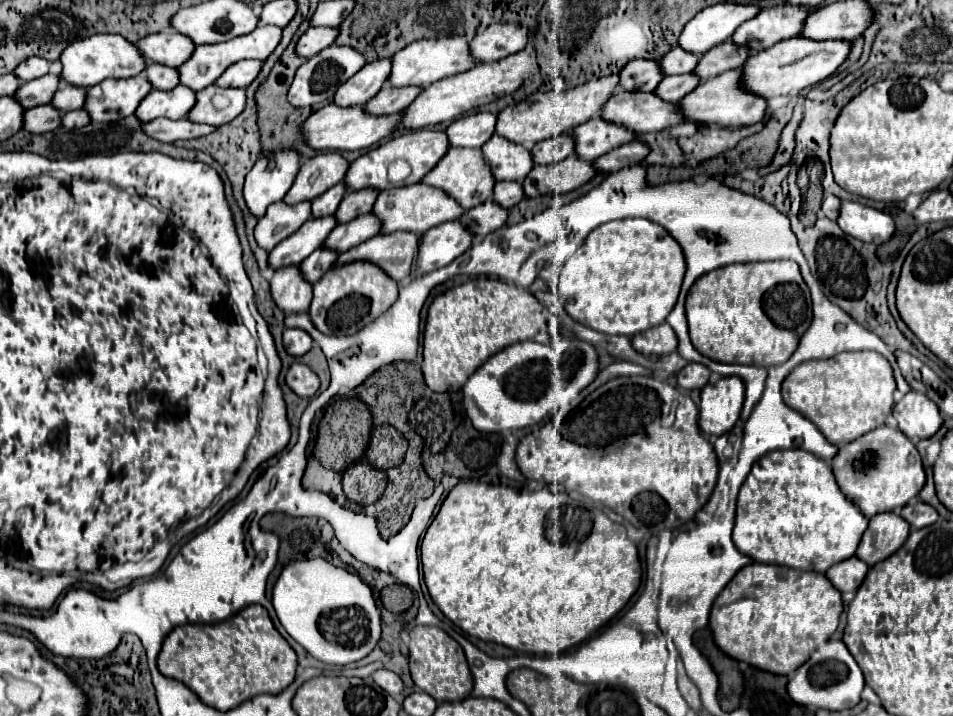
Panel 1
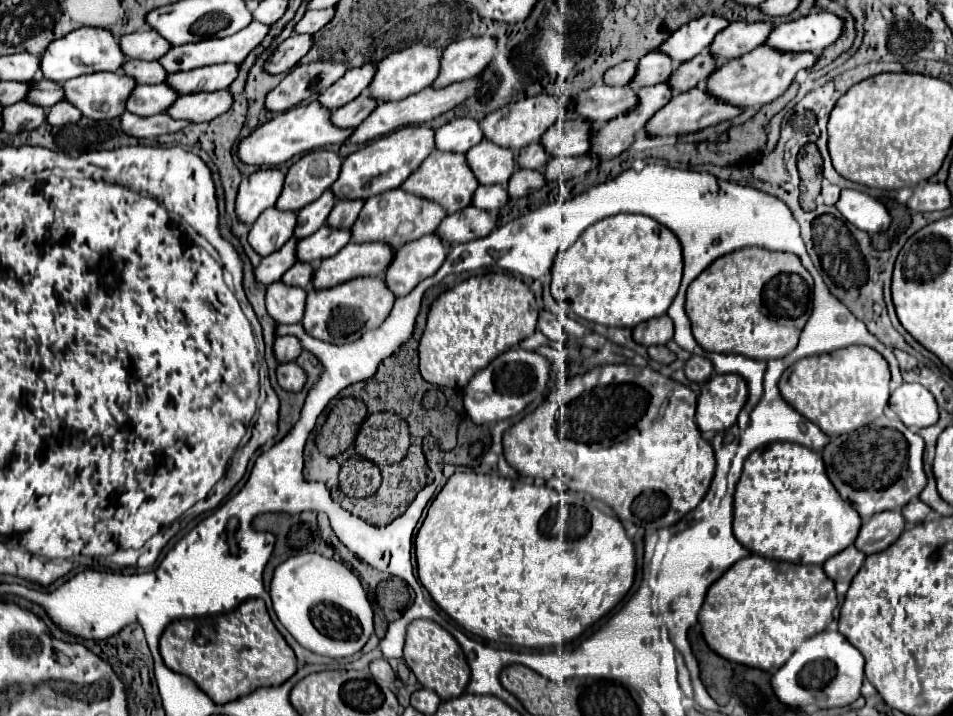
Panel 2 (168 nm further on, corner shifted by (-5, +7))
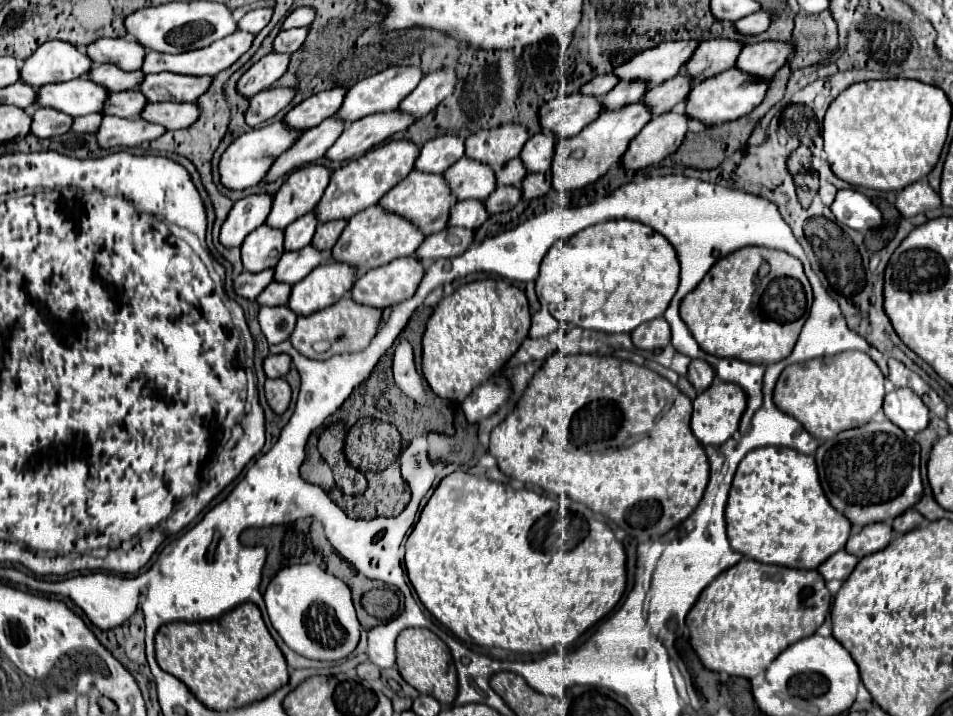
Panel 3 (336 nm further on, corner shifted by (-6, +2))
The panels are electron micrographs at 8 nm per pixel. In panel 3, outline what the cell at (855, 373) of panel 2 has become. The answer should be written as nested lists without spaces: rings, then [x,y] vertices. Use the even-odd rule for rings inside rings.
[[[844,351],[834,357],[818,357],[812,361],[804,361],[798,365],[788,365],[782,375],[778,377],[776,389],[774,389],[774,403],[788,415],[796,417],[804,429],[814,435],[816,439],[834,439],[834,435],[850,429],[850,427],[862,427],[882,409],[884,403],[884,375],[880,367],[860,351]]]

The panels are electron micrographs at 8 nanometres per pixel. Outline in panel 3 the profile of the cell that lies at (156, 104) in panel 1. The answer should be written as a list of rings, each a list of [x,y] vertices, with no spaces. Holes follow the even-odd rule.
[[[122,91],[122,93],[110,93],[104,113],[106,115],[118,115],[126,119],[140,117],[142,107],[146,107],[148,99],[140,91]]]

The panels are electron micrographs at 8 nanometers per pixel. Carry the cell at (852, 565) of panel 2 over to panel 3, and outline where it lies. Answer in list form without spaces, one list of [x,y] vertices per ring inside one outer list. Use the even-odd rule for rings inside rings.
[[[838,551],[834,553],[830,559],[826,559],[822,563],[822,567],[818,567],[820,575],[826,579],[826,581],[832,581],[832,579],[838,579],[838,581],[844,581],[856,567],[858,563],[858,557],[856,555],[850,555],[848,551]]]

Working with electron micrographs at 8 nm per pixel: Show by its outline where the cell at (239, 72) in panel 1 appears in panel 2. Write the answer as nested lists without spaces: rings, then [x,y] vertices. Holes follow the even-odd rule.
[[[217,64],[217,66],[205,66],[201,70],[189,70],[189,72],[173,72],[167,74],[165,84],[171,86],[179,96],[193,94],[193,92],[215,92],[225,90],[233,78],[237,78],[237,64]]]

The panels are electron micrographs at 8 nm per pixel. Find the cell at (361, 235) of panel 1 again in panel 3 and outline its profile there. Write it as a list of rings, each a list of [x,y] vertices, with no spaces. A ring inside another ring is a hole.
[[[306,245],[302,249],[298,249],[298,251],[286,251],[282,255],[282,259],[278,261],[278,265],[276,265],[274,279],[282,281],[282,283],[296,285],[314,267],[318,267],[324,261],[330,261],[330,249],[318,251],[318,249],[314,249],[314,245]]]

